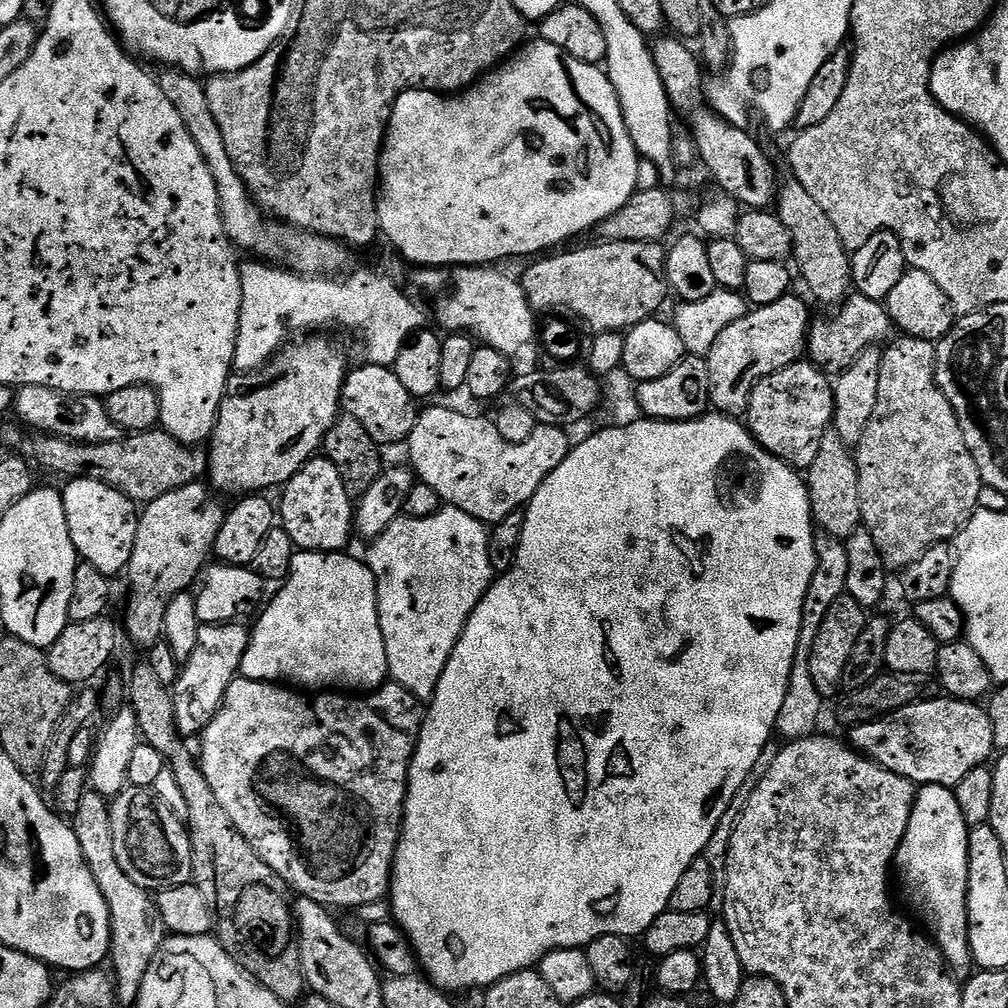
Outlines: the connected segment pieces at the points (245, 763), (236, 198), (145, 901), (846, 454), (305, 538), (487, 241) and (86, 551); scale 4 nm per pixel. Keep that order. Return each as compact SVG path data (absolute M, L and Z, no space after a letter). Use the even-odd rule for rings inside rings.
M237 678L230 682L226 690L226 698L222 698L222 706L218 714L214 714L214 722L206 726L199 737L200 752L198 763L206 774L206 782L210 782L210 790L214 790L222 810L230 814L230 822L238 826L242 838L254 846L254 850L281 878L289 889L292 888L305 900L313 900L336 908L364 908L367 904L376 904L389 895L392 887L392 863L396 857L396 847L400 841L400 829L404 827L404 803L408 797L408 771L412 765L412 755L416 752L416 744L420 740L420 728L424 724L425 705L410 690L401 684L385 682L381 688L367 694L337 694L328 690L323 694L305 694L288 686L266 680L245 680Z
M168 70L161 72L164 73L159 73L158 76L160 89L164 91L166 98L170 98L170 102L174 102L174 110L178 110L182 122L186 122L186 130L190 130L194 142L198 142L210 166L210 174L214 174L214 186L218 186L218 202L224 219L224 229L235 247L240 250L245 248L252 252L248 254L275 262L302 276L328 278L339 273L336 271L347 262L349 252L341 241L330 236L321 236L318 232L303 232L301 228L293 228L275 218L266 218L260 205L253 200L230 154L226 154L222 130L218 130L218 122L214 122L214 114L210 114L210 102L206 102L204 84L197 77L187 74L173 74Z
M89 790L82 798L82 806L78 806L78 814L71 825L76 831L78 846L82 846L82 854L98 882L98 890L102 890L112 915L110 965L118 981L119 1003L132 1006L140 992L142 978L146 978L146 970L150 970L150 962L154 962L158 950L165 942L166 929L155 895L138 886L138 882L130 882L130 878L126 878L126 870L118 866L118 857L114 851L114 829L110 826L111 813L109 801Z
M829 430L822 438L818 455L806 470L806 483L815 527L820 529L823 535L847 541L848 537L854 535L862 526L858 470L853 449L834 431Z
M326 458L309 460L292 480L283 485L283 492L284 497L278 500L278 520L297 549L305 552L339 552L349 547L348 539L354 536L354 500L346 494L342 474L338 474L338 466L334 466L334 462Z
M539 38L533 40L533 44L525 43L513 52L503 67L493 68L472 87L463 89L459 94L412 88L401 94L392 105L388 133L384 135L384 148L380 152L376 205L383 239L388 239L410 263L424 264L420 266L428 270L448 270L448 267L451 269L453 266L492 266L500 262L496 260L508 260L511 256L535 257L567 245L571 236L580 236L587 228L588 231L595 229L596 225L610 218L610 214L618 214L618 210L622 210L622 206L626 206L626 202L630 202L638 190L642 161L634 142L630 142L630 134L622 118L622 106L614 86L608 80L607 71L558 50L558 46L550 42Z
M69 479L68 484L62 488L65 504L65 514L69 524L70 538L73 540L74 550L83 563L94 566L94 570L102 570L109 578L123 573L130 562L130 554L134 554L134 538L138 538L138 515L137 505L126 494L106 486L106 482L94 482L93 480Z

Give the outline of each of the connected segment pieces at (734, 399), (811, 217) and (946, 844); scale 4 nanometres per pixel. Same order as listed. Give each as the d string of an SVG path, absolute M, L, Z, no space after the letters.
M796 294L778 298L778 302L770 302L770 306L753 307L731 326L726 326L706 357L710 370L708 399L711 407L726 416L743 417L756 383L797 363L805 355L809 327L808 308Z
M788 174L776 190L774 211L790 230L792 239L792 256L796 260L798 276L808 283L812 296L820 304L835 309L844 303L853 291L852 257L845 248L842 238L838 238L838 230L834 230L834 222L830 222L826 210L818 206L816 199L806 191L806 186L798 182L796 177Z
M923 785L916 793L910 822L894 861L895 875L900 875L909 906L920 915L927 935L940 947L944 963L956 974L974 964L968 937L969 831L970 825L962 818L962 808L953 789Z

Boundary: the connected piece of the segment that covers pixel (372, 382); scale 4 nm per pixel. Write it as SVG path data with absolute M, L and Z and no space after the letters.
M367 362L361 364L361 368L353 367L344 380L340 399L343 411L362 422L366 434L370 434L370 438L374 438L377 444L403 445L416 425L417 401L410 394L410 390L402 386L398 374L391 367Z

